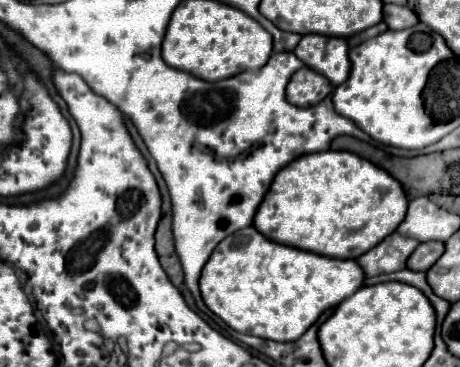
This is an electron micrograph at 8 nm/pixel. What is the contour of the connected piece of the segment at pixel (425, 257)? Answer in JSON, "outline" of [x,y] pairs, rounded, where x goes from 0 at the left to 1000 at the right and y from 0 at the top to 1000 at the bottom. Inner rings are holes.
{"outline":[[[926,657],[904,673],[904,684],[887,706],[887,733],[896,738],[930,738],[965,689],[961,657]]]}

